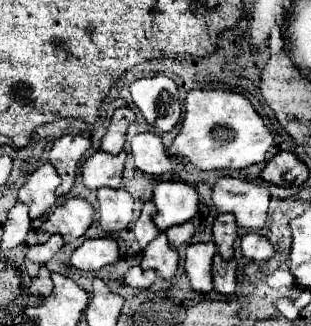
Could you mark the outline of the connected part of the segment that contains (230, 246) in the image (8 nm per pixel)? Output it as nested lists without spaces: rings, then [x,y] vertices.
[[[218,215],[214,221],[214,243],[218,247],[218,253],[222,259],[232,259],[234,257],[234,241],[238,239],[238,227],[234,215]]]

